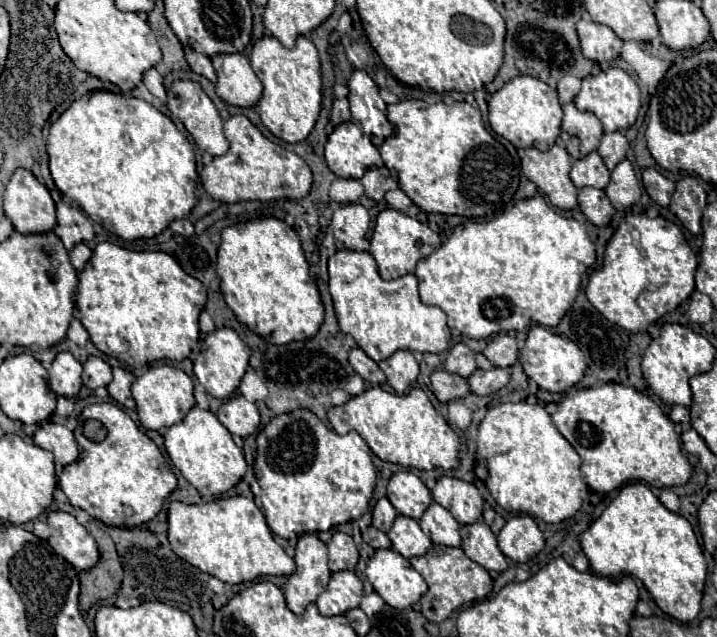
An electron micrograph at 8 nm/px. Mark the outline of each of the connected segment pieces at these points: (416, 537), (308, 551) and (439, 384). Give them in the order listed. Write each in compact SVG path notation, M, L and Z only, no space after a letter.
M399 515L395 519L395 523L387 535L393 543L393 549L407 559L421 557L433 545L431 539L421 531L419 523L411 517L405 517L405 515Z
M315 533L299 537L295 565L297 569L287 579L283 593L287 607L299 615L309 603L317 601L331 579L331 571L327 567L327 547Z
M439 369L431 375L431 391L441 403L447 403L465 397L469 393L469 385L467 379Z

